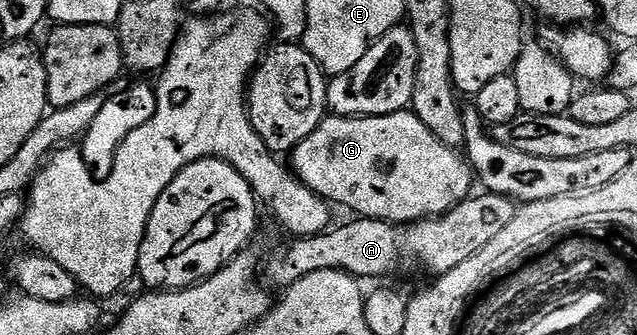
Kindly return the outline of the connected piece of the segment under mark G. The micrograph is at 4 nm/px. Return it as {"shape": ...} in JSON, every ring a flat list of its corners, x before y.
{"shape":[[411,110,384,116,328,115,317,130,305,138,305,142,293,149,289,164,300,182,309,186,309,190,313,190,322,200,352,208,356,217,388,220,391,224,414,224,417,220,440,216,473,192,470,163,456,149,439,141]]}

